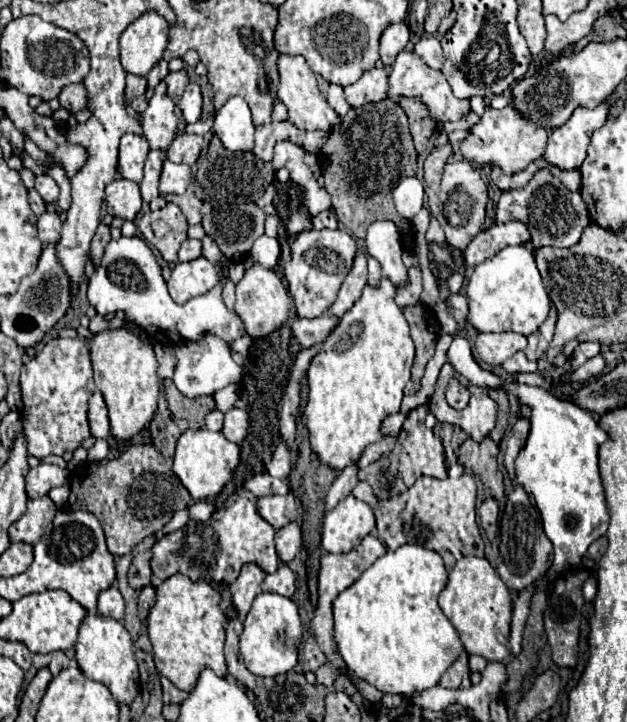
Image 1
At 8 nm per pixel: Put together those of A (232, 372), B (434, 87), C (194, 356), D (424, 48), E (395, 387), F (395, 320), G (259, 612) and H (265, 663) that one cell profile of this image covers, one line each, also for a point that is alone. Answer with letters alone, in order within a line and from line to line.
A C
B
D
E F
G H

